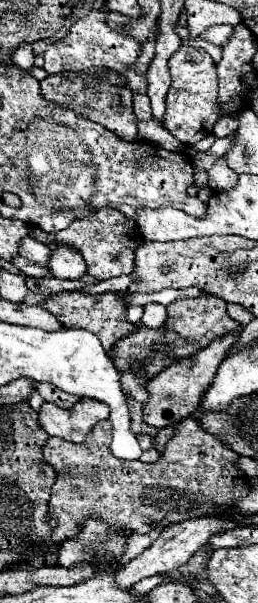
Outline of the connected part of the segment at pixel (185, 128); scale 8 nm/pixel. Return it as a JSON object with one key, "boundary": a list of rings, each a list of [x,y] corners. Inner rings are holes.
{"boundary":[[[179,47],[169,59],[171,71],[171,89],[167,93],[167,111],[165,111],[165,129],[183,145],[195,145],[205,135],[211,133],[213,125],[221,117],[217,107],[217,73],[215,63],[207,51],[197,47]]]}

